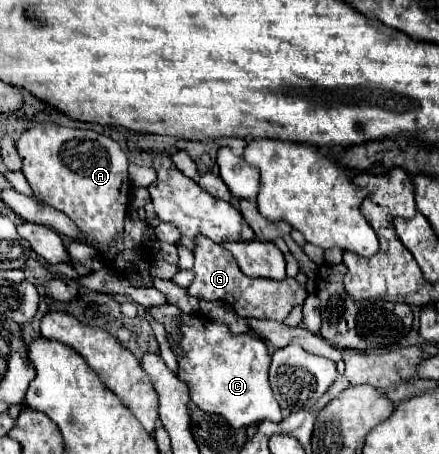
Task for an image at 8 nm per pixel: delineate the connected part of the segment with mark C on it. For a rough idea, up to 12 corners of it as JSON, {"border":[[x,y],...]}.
{"border":[[183,315],[179,379],[233,429],[279,423],[257,335]]}

